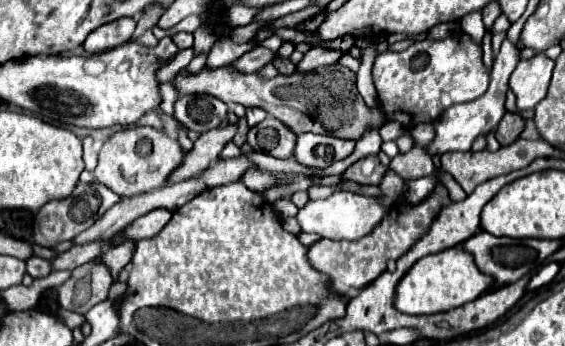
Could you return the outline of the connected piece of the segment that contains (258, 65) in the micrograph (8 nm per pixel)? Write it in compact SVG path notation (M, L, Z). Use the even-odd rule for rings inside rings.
M256 46L254 50L246 52L242 58L234 60L234 68L240 70L240 72L258 72L266 64L270 64L274 60L274 56L276 56L276 52L262 48L262 46Z

